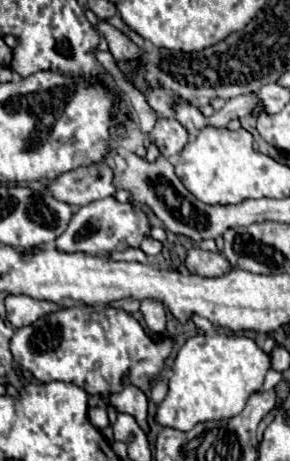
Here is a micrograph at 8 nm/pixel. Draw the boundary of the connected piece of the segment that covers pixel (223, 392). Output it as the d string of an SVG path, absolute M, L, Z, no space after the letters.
M193 336L183 344L173 362L169 392L157 406L155 422L169 428L191 430L199 422L237 416L247 404L247 396L261 390L269 366L269 356L247 336Z

